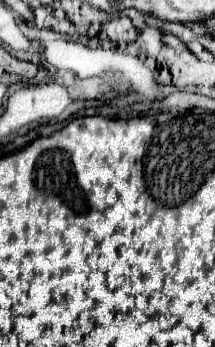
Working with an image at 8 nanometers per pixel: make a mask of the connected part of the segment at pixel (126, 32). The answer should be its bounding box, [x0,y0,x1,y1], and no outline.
[102,16,136,42]

